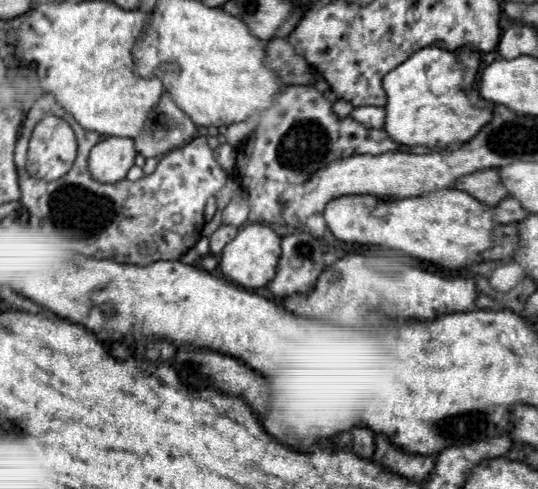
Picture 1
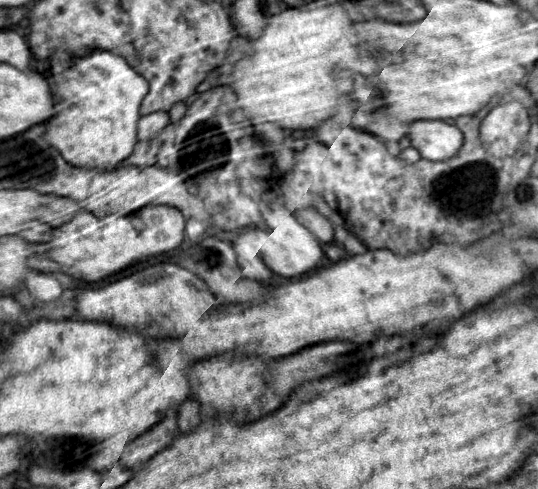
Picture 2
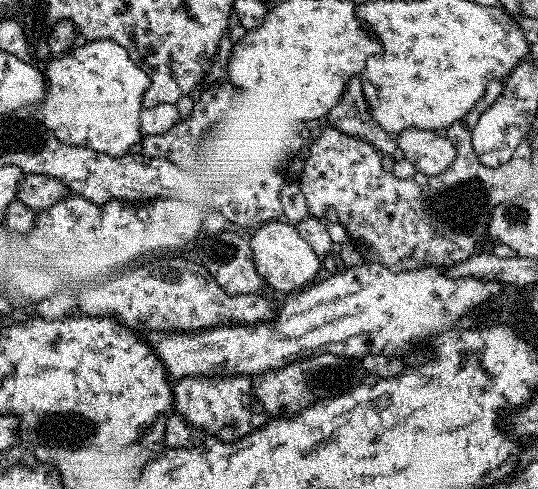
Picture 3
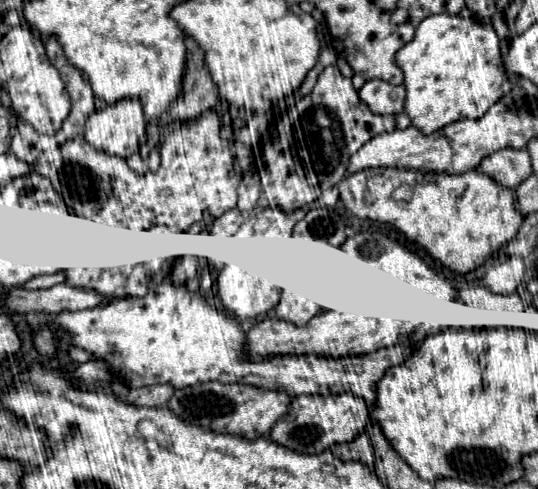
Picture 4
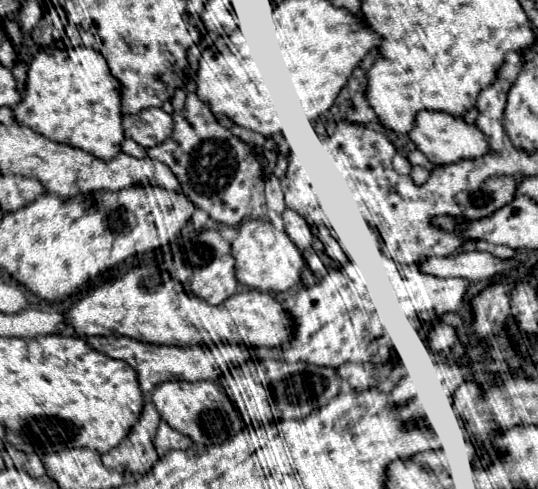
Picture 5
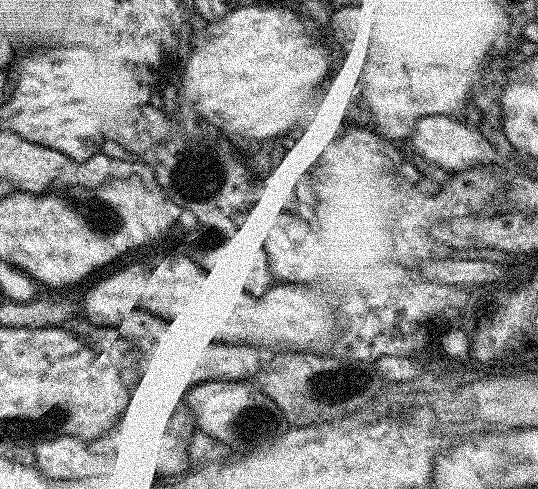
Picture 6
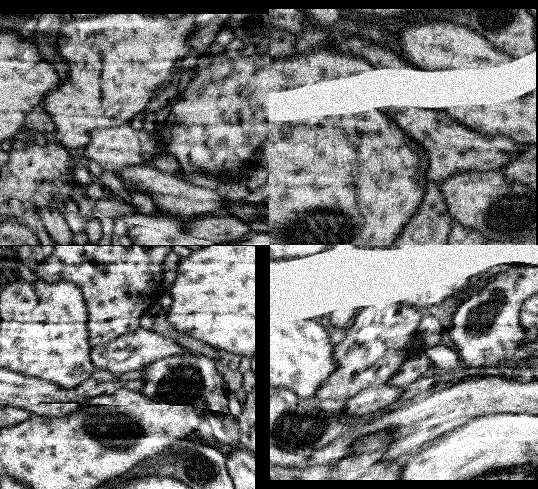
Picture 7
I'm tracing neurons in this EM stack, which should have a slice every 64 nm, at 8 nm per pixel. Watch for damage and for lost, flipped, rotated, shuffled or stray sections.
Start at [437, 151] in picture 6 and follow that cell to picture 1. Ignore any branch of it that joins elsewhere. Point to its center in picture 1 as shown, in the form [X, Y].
[107, 162]

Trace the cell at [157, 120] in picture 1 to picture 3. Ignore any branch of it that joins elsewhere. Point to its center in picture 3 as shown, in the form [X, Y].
[352, 116]

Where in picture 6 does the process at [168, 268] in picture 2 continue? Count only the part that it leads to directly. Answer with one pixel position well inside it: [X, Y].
[165, 282]

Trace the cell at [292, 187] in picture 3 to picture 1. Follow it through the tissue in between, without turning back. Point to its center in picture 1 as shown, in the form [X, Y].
[235, 214]

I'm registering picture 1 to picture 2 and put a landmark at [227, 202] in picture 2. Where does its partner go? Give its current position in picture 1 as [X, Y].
[278, 200]

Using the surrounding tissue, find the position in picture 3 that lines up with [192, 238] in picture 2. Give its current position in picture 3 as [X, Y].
[210, 235]

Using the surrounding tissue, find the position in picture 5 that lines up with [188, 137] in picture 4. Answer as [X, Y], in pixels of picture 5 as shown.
[364, 137]

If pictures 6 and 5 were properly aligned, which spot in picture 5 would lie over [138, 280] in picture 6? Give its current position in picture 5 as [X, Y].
[136, 287]

